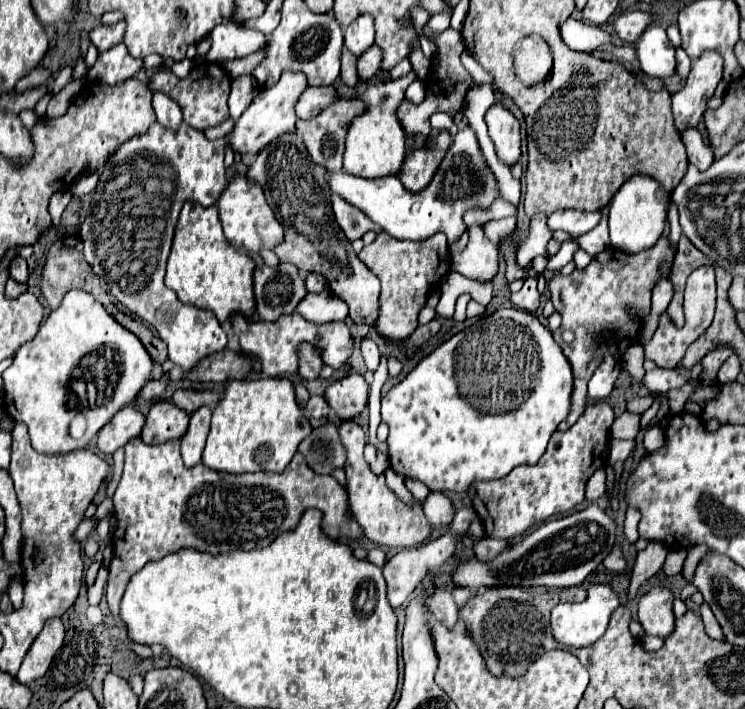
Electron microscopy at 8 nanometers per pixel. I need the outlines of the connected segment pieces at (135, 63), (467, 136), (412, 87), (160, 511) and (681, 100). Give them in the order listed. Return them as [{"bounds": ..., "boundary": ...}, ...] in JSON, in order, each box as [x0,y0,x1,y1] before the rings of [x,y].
[{"bounds":[88,44,142,86],"boundary":[[[116,44],[114,48],[100,52],[96,64],[88,72],[88,80],[104,82],[116,86],[128,78],[132,78],[142,68],[142,60],[134,60],[124,44]]]},{"bounds":[328,126,498,242],"boundary":[[[466,126],[456,134],[456,140],[452,142],[434,180],[430,182],[428,188],[424,188],[418,194],[406,192],[406,188],[396,176],[368,180],[352,176],[344,170],[330,172],[328,184],[334,194],[342,196],[348,204],[362,210],[372,222],[382,226],[390,236],[394,236],[396,240],[412,240],[412,242],[426,240],[436,232],[444,232],[448,242],[458,240],[464,232],[462,214],[474,206],[488,208],[490,202],[494,202],[494,198],[498,196],[498,184],[486,166],[476,134],[470,126]]]},{"bounds":[406,79,426,104],"boundary":[[[417,79],[411,83],[406,90],[406,98],[414,104],[419,104],[426,97],[426,85],[423,81]]]},{"bounds":[106,438,362,616],"boundary":[[[140,438],[130,440],[124,446],[124,474],[114,492],[114,516],[118,526],[112,534],[114,558],[110,564],[110,576],[106,586],[106,598],[110,612],[118,616],[118,600],[130,580],[130,576],[142,570],[148,562],[160,560],[168,554],[174,554],[182,548],[192,548],[198,552],[208,552],[212,556],[226,554],[234,550],[260,550],[270,546],[278,536],[294,530],[308,508],[320,510],[322,516],[322,532],[330,540],[362,540],[362,528],[358,522],[348,514],[348,492],[332,478],[332,476],[318,476],[310,472],[306,460],[300,454],[292,458],[282,474],[274,472],[256,472],[256,474],[218,474],[210,472],[206,466],[198,464],[196,468],[186,468],[180,458],[180,440],[170,440],[166,444],[148,446]]]},{"bounds":[671,52,722,134],"boundary":[[[706,52],[706,56],[700,58],[692,62],[692,72],[686,86],[671,95],[674,128],[678,134],[700,124],[704,112],[708,110],[708,100],[714,96],[714,90],[722,80],[722,58],[718,52]]]}]

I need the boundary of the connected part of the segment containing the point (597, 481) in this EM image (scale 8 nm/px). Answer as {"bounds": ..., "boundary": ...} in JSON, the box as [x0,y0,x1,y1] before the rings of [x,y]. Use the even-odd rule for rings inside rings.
{"bounds":[586,468,606,502],"boundary":[[[600,468],[594,472],[594,476],[586,484],[586,500],[592,502],[592,500],[600,498],[604,492],[606,492],[606,472],[604,472],[604,468]]]}

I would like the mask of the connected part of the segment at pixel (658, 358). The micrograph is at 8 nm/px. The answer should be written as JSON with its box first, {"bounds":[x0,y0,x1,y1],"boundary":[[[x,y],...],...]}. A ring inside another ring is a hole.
{"bounds":[644,314,706,368],"boundary":[[[662,314],[660,326],[654,338],[646,344],[644,354],[648,360],[654,360],[660,368],[676,368],[686,348],[704,332],[706,328],[676,328],[672,320]]]}

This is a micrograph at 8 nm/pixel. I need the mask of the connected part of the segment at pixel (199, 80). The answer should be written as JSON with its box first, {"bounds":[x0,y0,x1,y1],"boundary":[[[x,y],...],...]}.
{"bounds":[150,64,230,130],"boundary":[[[198,64],[190,70],[186,78],[176,78],[170,70],[158,70],[150,80],[152,92],[164,92],[182,108],[184,122],[188,122],[196,130],[206,130],[210,126],[218,126],[228,118],[228,92],[230,92],[230,76],[222,70],[220,64]]]}

